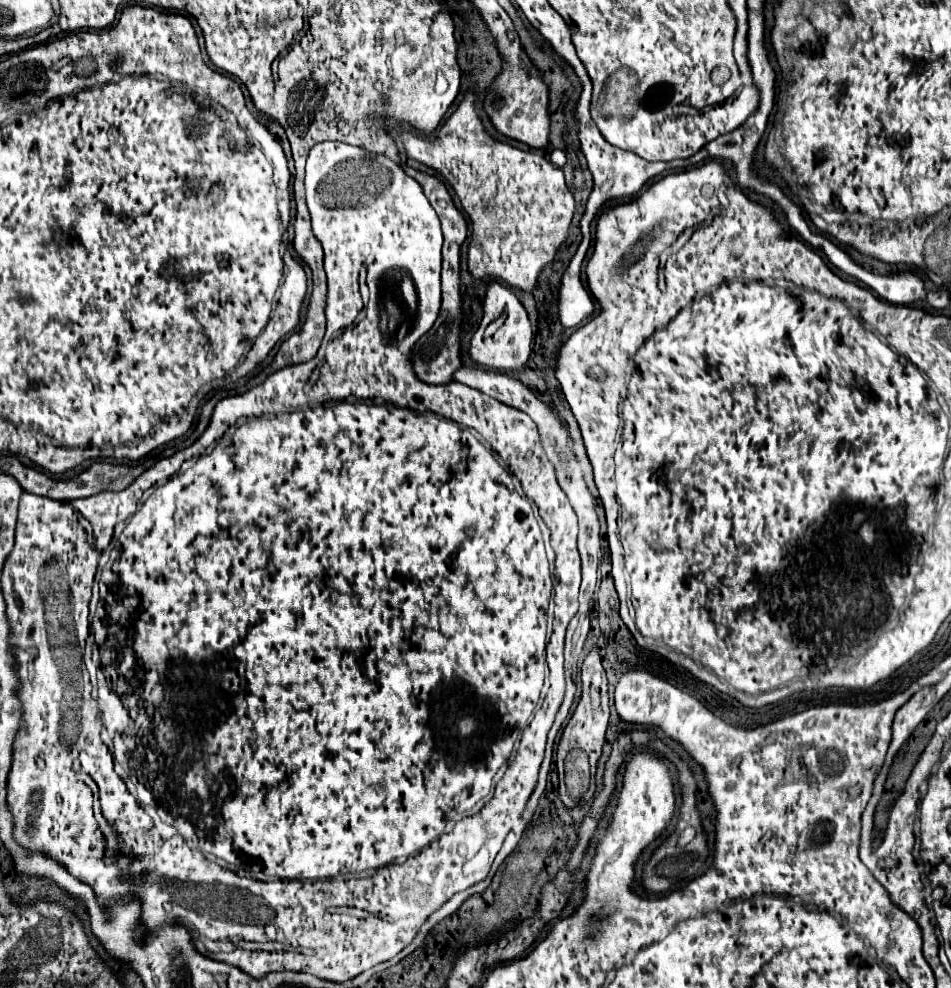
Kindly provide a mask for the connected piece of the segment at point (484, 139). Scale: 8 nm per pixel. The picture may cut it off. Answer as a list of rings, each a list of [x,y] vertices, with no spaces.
[[[467,90],[461,106],[443,124],[439,138],[433,142],[410,131],[398,132],[407,158],[435,169],[459,196],[471,220],[471,242],[467,250],[469,274],[475,280],[491,278],[511,288],[533,292],[541,270],[555,258],[559,246],[569,236],[575,200],[557,166],[547,162],[541,154],[499,142],[485,130],[475,112],[477,98],[477,90]]]

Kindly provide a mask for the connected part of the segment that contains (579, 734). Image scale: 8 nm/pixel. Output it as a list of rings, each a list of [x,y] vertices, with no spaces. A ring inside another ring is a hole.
[[[593,648],[589,654],[587,654],[587,658],[585,658],[585,662],[583,662],[583,666],[581,666],[581,698],[579,698],[579,704],[577,704],[577,708],[575,708],[575,712],[573,712],[573,716],[571,716],[571,720],[569,720],[569,724],[565,726],[565,730],[563,730],[563,734],[561,734],[561,740],[559,740],[559,746],[557,746],[557,768],[559,768],[559,780],[561,780],[561,786],[559,786],[559,796],[561,796],[561,800],[563,800],[563,804],[565,806],[575,806],[577,802],[569,796],[569,792],[567,792],[567,788],[563,786],[563,760],[565,760],[565,756],[567,756],[567,752],[571,750],[571,748],[575,748],[575,746],[581,746],[587,754],[589,754],[589,762],[593,764],[593,768],[595,768],[595,764],[597,764],[597,760],[599,760],[599,756],[601,756],[601,748],[603,748],[603,742],[605,742],[605,730],[607,730],[607,724],[609,724],[609,694],[607,694],[607,676],[605,676],[605,670],[603,670],[603,666],[601,666],[601,656],[599,656],[599,652],[597,652],[597,648]]]

